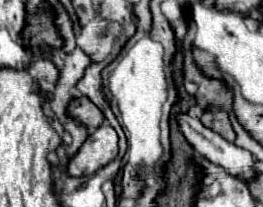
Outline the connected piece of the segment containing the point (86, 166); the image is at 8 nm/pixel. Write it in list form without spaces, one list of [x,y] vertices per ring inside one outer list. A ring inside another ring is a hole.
[[[108,123],[90,133],[78,155],[70,161],[68,173],[74,177],[92,175],[118,157],[118,133]]]

